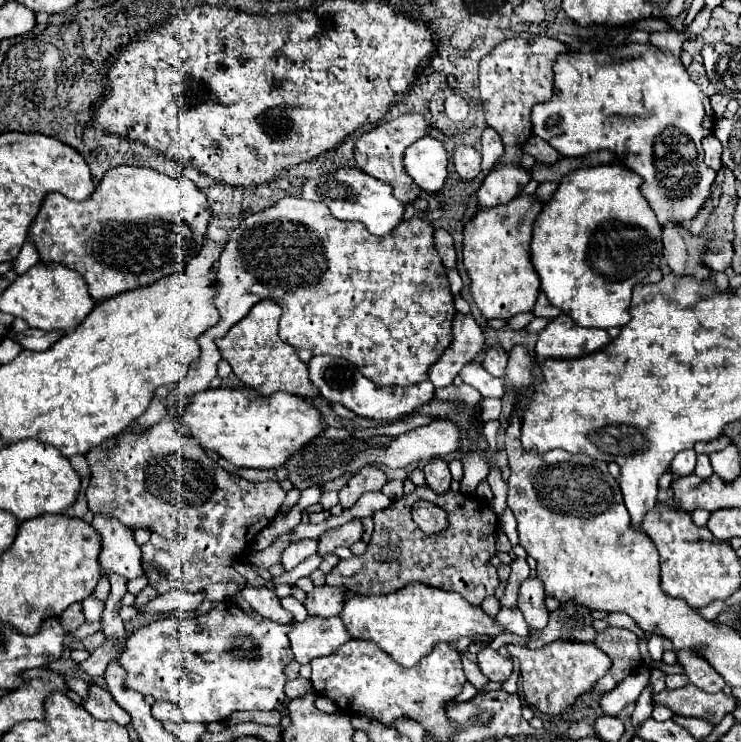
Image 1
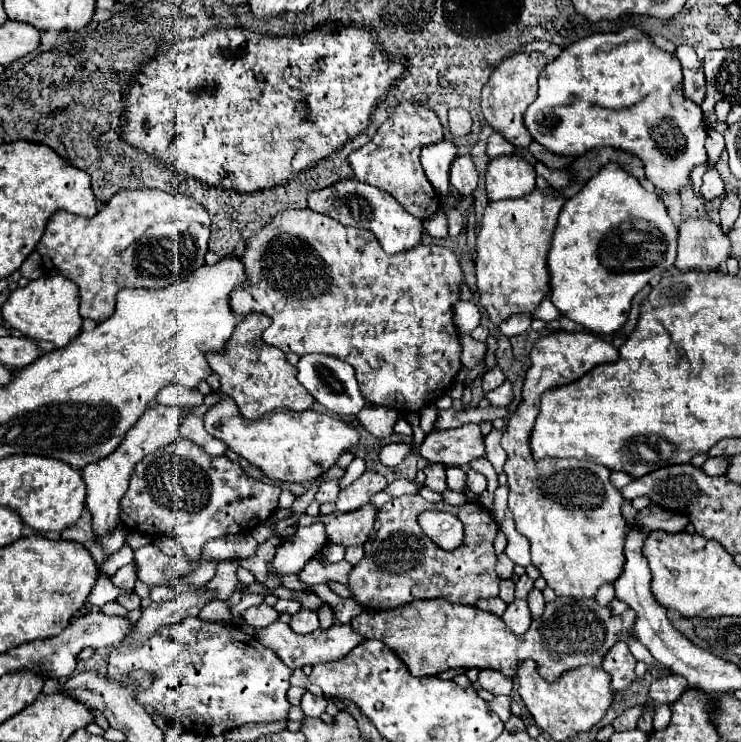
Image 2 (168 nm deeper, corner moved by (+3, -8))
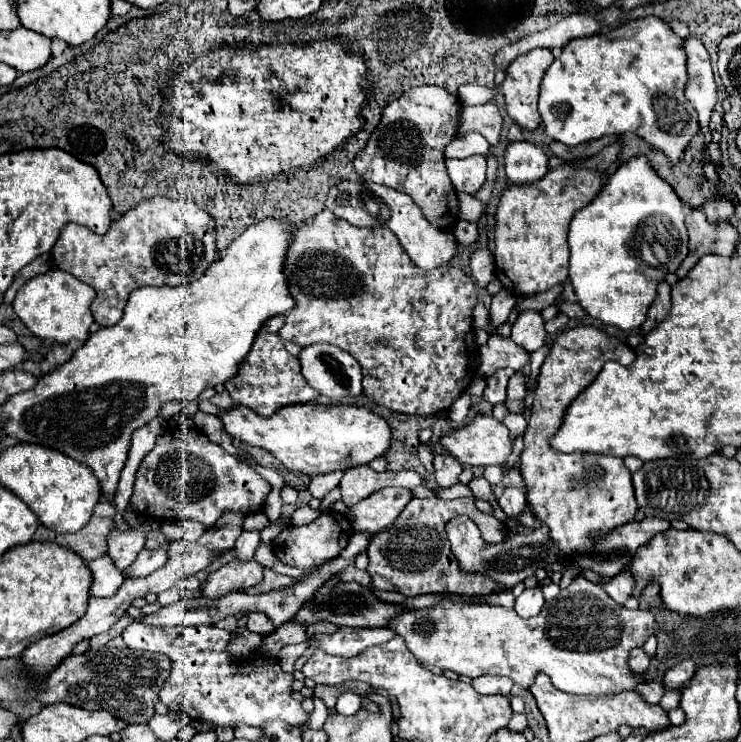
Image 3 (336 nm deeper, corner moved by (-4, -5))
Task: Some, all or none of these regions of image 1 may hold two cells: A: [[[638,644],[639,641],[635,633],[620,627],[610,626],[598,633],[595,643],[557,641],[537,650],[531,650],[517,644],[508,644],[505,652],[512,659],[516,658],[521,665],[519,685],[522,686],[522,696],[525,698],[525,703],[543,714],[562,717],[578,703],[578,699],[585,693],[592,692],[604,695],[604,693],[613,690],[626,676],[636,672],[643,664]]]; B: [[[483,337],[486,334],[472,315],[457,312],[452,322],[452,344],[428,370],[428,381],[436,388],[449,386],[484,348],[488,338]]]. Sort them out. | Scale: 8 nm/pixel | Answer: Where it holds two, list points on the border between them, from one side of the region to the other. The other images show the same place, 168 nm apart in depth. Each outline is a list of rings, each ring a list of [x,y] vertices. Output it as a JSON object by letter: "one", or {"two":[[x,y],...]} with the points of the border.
{"A":{"two":[[594,645],[610,659],[611,665],[604,675],[592,686],[591,691]]},"B":"one"}

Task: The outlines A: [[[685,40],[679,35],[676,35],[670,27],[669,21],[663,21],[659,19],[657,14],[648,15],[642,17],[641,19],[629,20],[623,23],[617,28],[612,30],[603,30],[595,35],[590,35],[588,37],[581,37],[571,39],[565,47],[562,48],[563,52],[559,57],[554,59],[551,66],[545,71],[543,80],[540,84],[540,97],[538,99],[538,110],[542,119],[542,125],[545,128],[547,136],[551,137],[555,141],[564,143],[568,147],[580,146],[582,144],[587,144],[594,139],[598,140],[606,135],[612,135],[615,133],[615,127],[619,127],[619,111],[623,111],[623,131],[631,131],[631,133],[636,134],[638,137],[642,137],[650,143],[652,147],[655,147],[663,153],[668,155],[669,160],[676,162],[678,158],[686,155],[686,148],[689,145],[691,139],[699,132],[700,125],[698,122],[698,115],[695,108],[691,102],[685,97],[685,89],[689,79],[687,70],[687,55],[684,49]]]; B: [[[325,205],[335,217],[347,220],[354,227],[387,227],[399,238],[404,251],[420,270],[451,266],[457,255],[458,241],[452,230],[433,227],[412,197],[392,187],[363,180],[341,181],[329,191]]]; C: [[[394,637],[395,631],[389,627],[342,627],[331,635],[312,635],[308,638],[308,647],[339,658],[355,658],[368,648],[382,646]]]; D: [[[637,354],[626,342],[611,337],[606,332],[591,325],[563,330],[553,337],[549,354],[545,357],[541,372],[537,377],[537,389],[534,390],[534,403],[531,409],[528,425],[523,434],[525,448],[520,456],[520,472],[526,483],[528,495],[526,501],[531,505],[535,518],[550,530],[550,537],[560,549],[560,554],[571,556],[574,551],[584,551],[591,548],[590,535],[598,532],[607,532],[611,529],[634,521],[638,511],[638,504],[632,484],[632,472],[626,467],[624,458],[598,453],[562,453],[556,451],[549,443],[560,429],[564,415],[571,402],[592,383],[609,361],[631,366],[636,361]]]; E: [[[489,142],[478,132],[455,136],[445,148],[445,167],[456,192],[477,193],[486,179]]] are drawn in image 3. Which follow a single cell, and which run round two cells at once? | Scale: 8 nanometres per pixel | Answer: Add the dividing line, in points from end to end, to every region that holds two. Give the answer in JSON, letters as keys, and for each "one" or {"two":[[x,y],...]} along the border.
{"A":"one","B":"one","C":"one","D":"one","E":{"two":[[485,156],[476,153],[462,158],[446,158]]}}

